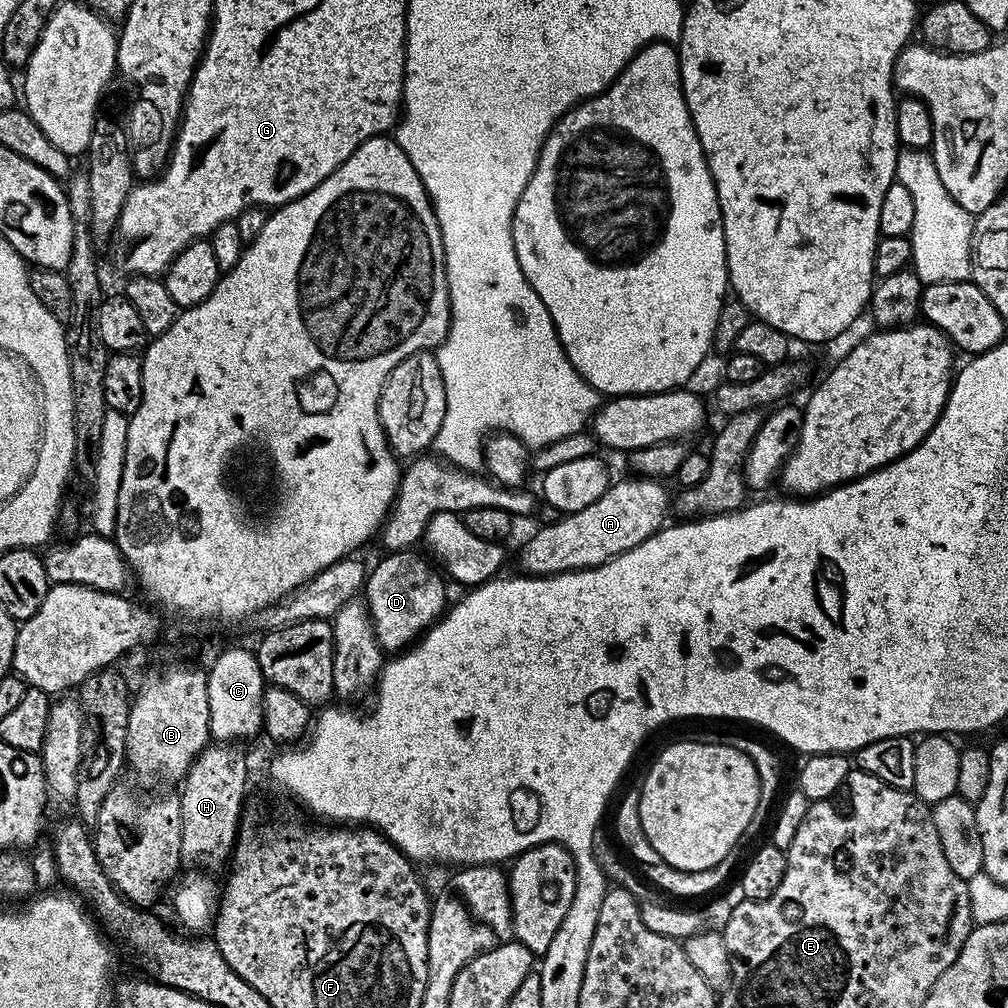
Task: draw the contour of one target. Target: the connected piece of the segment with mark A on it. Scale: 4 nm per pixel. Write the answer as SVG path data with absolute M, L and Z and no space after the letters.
M631 478L609 483L608 489L603 492L590 506L580 512L561 515L558 522L537 527L536 537L524 544L520 552L520 564L529 576L553 576L559 572L574 572L577 568L596 568L600 564L610 562L626 550L646 542L654 533L665 527L664 515L670 512L670 496L664 489L665 485L658 480L647 478Z

